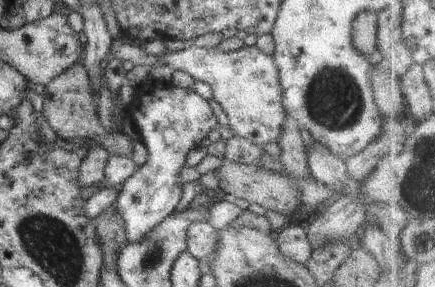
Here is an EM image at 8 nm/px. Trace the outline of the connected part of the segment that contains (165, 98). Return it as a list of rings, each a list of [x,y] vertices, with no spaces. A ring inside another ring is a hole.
[[[152,82],[136,89],[133,101],[125,106],[125,114],[147,149],[147,160],[142,166],[137,166],[133,179],[119,187],[114,207],[103,210],[92,220],[96,238],[107,259],[113,259],[125,244],[147,238],[147,232],[175,210],[183,196],[183,181],[179,173],[186,167],[185,158],[189,150],[203,142],[214,128],[219,130],[224,140],[236,135],[233,129],[219,124],[207,99],[192,88],[184,89],[172,84],[157,88]]]

